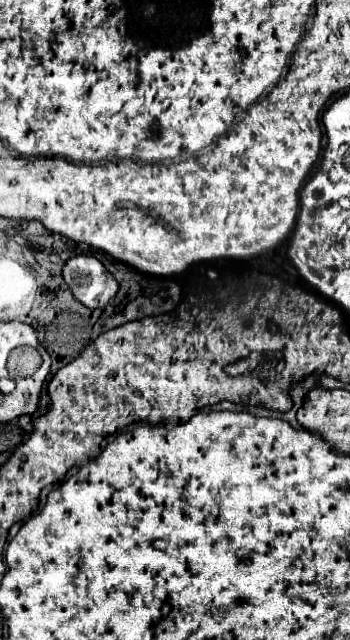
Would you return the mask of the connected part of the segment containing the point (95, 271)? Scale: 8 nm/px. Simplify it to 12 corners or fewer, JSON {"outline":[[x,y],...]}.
{"outline":[[74,256],[62,276],[86,308],[104,308],[118,282],[94,256]]}

